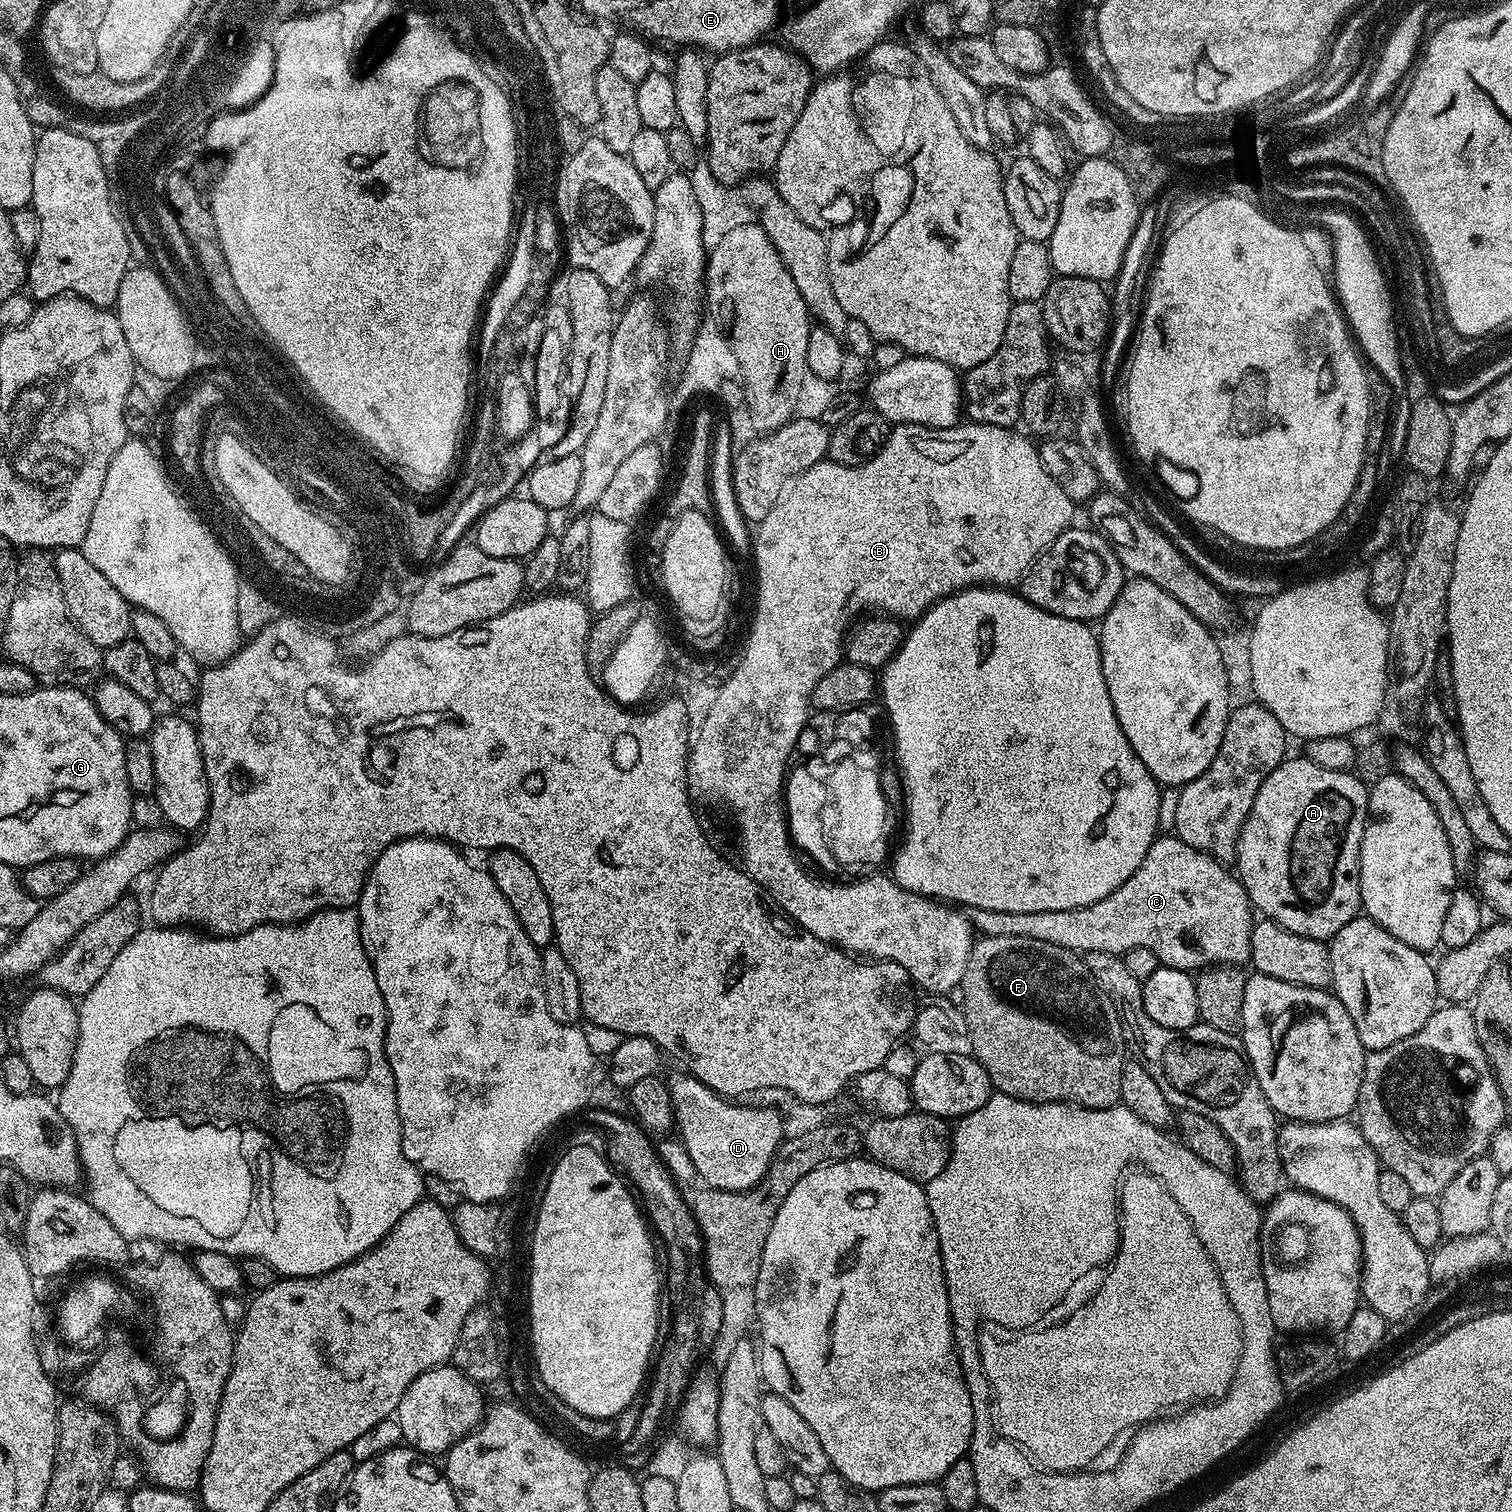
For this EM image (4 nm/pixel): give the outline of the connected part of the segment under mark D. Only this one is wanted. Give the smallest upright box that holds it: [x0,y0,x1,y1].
[666,1072,786,1192]

